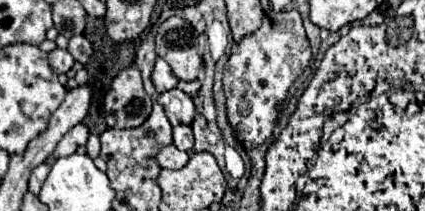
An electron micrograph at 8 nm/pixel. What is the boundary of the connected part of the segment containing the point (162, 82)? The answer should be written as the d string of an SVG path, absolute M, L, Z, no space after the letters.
M157 57L157 61L155 61L155 69L153 69L153 73L151 73L151 81L153 81L157 93L165 93L165 91L173 89L173 87L177 85L179 79L173 75L171 67L167 65L167 61L161 59L161 57Z

